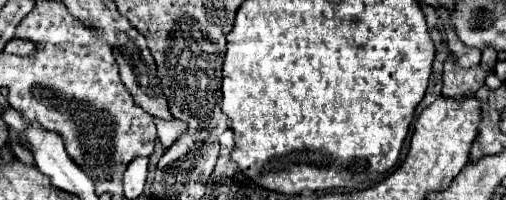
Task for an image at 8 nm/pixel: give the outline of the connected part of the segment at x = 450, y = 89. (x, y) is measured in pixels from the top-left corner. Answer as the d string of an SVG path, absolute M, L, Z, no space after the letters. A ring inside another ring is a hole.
M448 58L444 62L444 74L442 74L442 78L444 78L442 96L444 98L462 100L466 96L472 96L484 84L486 70L482 66L464 70L464 68L458 68L454 64L454 58Z

